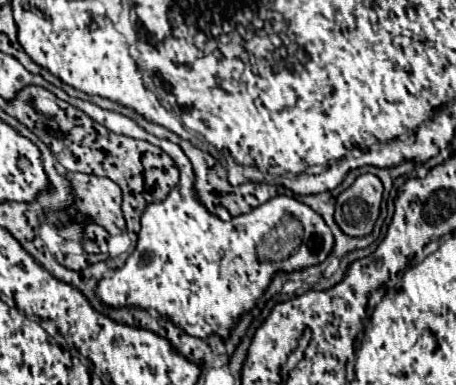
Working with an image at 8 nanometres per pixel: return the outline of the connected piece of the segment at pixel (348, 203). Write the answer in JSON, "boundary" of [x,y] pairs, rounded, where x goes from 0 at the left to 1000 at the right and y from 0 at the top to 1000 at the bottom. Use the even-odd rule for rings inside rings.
{"boundary":[[[789,455],[772,486],[741,506],[737,584],[768,616],[798,616],[816,605],[833,553],[838,475],[825,455]]]}

